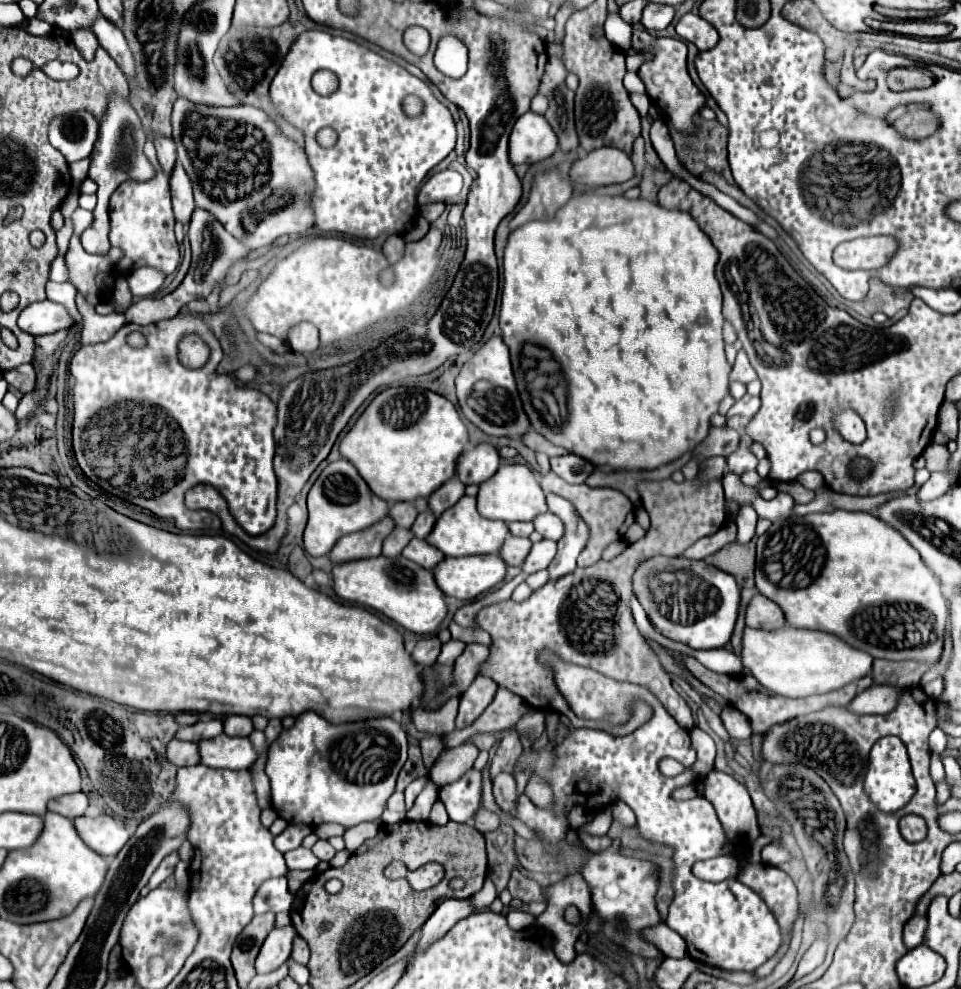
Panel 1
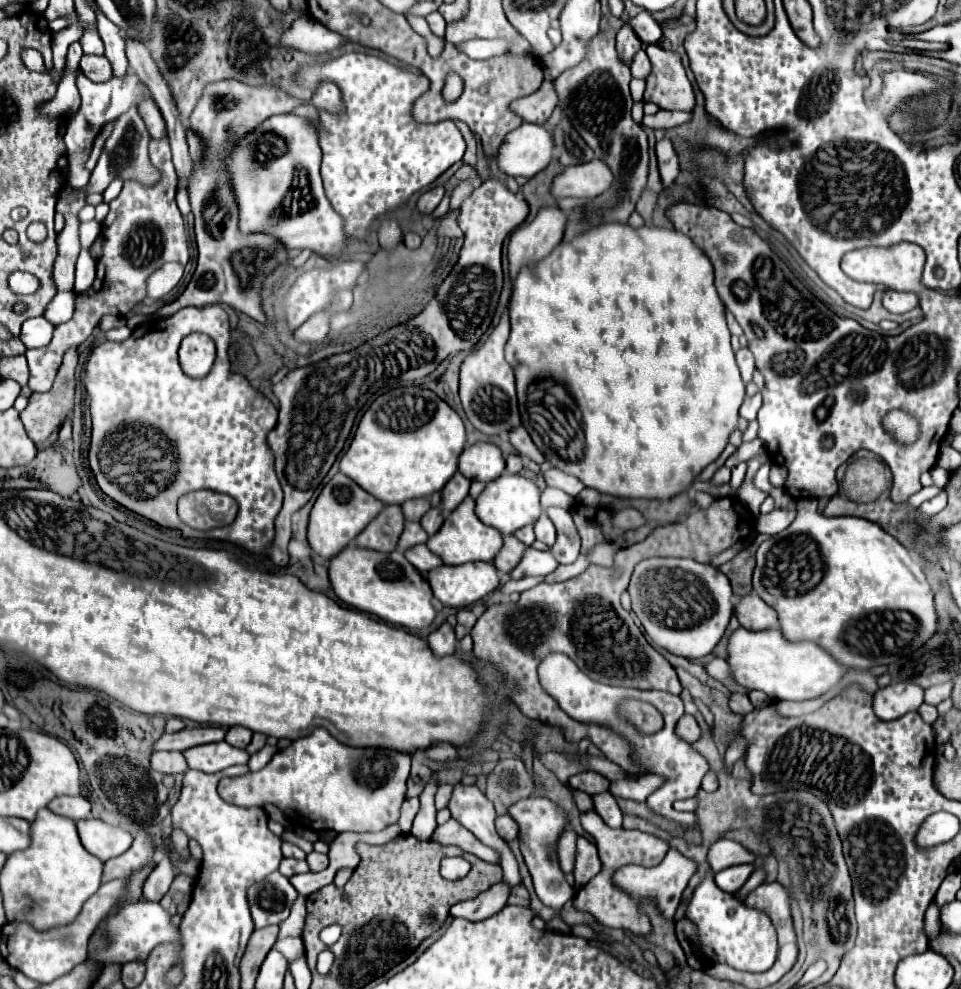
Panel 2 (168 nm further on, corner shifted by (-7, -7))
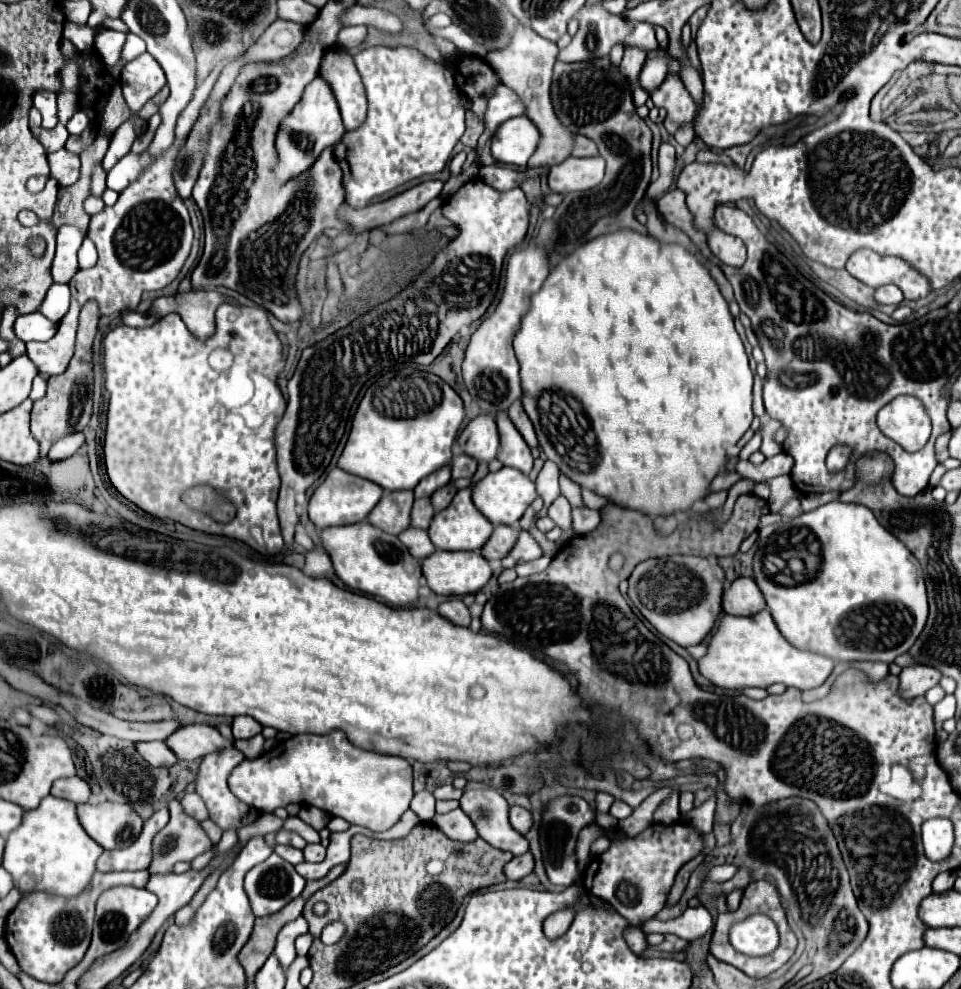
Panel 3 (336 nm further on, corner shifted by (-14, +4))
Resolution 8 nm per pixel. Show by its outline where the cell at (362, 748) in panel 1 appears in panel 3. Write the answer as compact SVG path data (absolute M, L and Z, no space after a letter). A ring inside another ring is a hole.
M333 729L325 735L293 735L291 739L277 743L271 751L265 751L261 757L245 759L231 771L229 789L237 799L263 813L273 813L277 807L285 807L289 803L315 805L321 811L333 817L343 817L353 825L363 825L371 831L385 831L409 809L413 797L413 769L407 759L359 749L345 737L343 731Z

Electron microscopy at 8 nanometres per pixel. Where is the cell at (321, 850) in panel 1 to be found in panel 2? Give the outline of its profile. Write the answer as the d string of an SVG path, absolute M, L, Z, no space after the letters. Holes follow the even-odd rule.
M310 852L310 854L306 856L306 860L308 860L308 866L310 866L312 872L320 872L320 870L324 870L324 868L328 866L328 856L326 856L326 854Z

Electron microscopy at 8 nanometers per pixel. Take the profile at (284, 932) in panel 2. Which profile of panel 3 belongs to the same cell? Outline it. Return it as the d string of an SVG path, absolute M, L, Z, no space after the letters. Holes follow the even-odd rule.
M297 917L295 921L291 921L291 923L287 923L281 931L279 931L279 935L277 935L277 945L275 945L275 955L279 957L279 961L283 963L283 967L287 969L293 961L295 961L295 945L293 945L293 941L295 941L295 937L299 937L299 935L303 935L303 933L307 933L307 921L303 919L303 917Z

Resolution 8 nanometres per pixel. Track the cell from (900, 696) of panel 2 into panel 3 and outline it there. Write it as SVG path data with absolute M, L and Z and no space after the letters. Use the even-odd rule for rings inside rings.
M909 665L899 673L899 697L915 699L925 695L941 679L941 673L935 667L927 665Z

